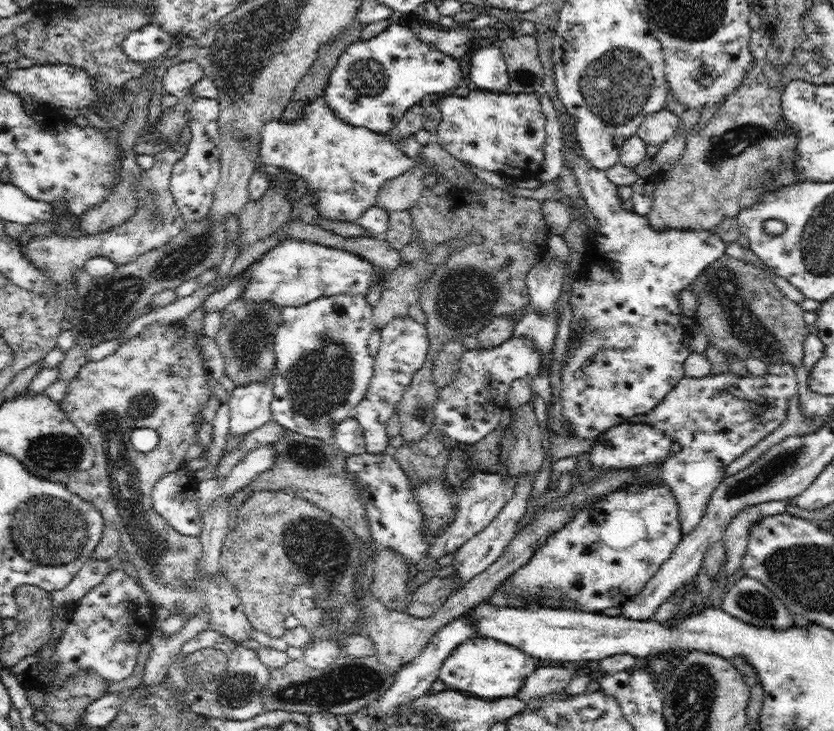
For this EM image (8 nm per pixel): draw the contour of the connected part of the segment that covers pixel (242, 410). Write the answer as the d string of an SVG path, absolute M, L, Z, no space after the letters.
M276 372L264 382L236 387L230 394L230 436L246 436L272 418L271 400Z

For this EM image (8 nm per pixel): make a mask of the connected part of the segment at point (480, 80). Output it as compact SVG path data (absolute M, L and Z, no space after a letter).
M493 44L479 46L476 50L472 50L470 63L471 81L479 89L500 93L507 92L508 71L500 47Z

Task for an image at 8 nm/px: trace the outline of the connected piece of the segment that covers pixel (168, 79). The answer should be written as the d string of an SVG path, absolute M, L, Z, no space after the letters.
M182 60L176 64L170 64L164 72L159 85L162 90L173 94L180 99L186 96L187 91L196 84L205 72L194 60Z

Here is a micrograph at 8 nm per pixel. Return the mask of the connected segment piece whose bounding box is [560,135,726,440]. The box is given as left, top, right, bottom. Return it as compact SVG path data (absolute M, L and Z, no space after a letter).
M567 137L573 146L568 147L564 160L575 174L585 205L590 208L589 214L598 220L598 228L583 256L579 277L571 284L571 329L579 320L584 320L586 330L567 352L568 358L561 370L560 402L563 418L569 422L574 437L589 440L599 438L628 418L650 412L685 378L684 366L691 355L689 343L693 330L689 333L689 329L681 324L684 315L679 295L702 274L706 266L725 254L726 244L716 233L707 230L652 228L646 215L639 216L634 210L624 209L617 186L612 184L606 171L590 166L580 154L577 139Z

